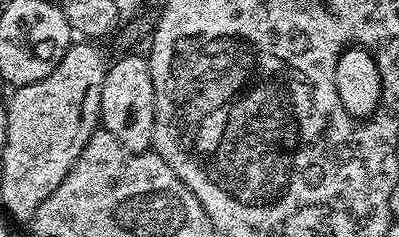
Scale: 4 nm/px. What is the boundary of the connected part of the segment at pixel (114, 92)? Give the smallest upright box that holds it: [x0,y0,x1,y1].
[100,55,155,155]

